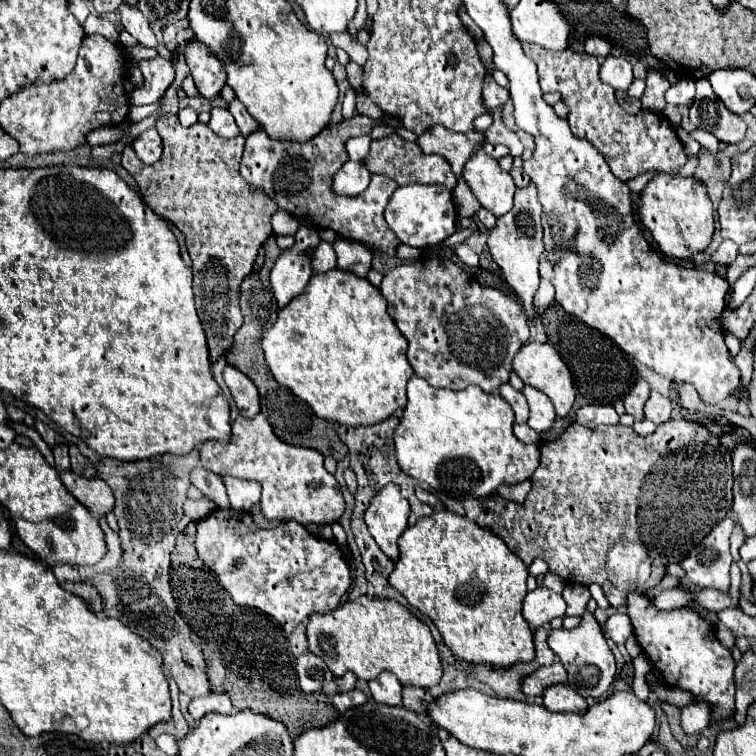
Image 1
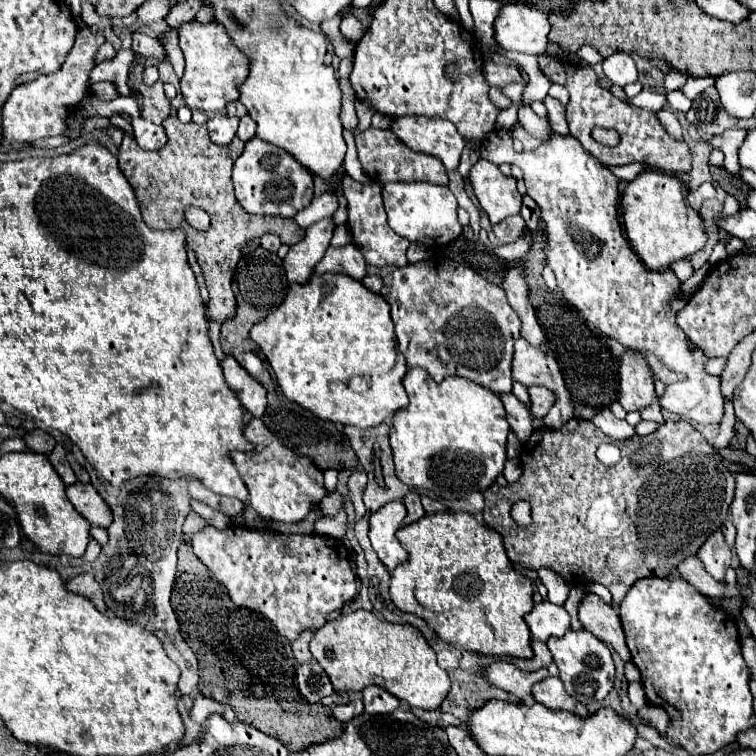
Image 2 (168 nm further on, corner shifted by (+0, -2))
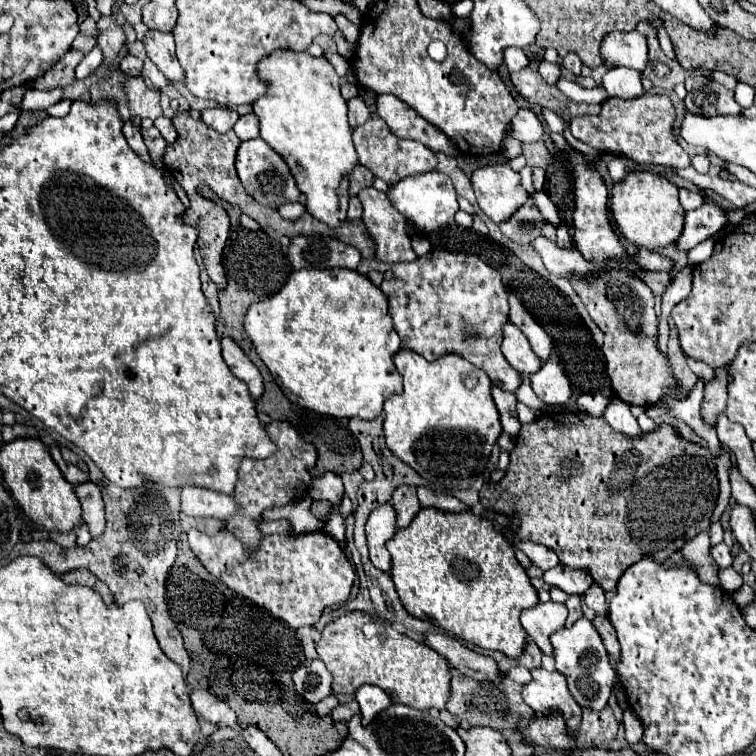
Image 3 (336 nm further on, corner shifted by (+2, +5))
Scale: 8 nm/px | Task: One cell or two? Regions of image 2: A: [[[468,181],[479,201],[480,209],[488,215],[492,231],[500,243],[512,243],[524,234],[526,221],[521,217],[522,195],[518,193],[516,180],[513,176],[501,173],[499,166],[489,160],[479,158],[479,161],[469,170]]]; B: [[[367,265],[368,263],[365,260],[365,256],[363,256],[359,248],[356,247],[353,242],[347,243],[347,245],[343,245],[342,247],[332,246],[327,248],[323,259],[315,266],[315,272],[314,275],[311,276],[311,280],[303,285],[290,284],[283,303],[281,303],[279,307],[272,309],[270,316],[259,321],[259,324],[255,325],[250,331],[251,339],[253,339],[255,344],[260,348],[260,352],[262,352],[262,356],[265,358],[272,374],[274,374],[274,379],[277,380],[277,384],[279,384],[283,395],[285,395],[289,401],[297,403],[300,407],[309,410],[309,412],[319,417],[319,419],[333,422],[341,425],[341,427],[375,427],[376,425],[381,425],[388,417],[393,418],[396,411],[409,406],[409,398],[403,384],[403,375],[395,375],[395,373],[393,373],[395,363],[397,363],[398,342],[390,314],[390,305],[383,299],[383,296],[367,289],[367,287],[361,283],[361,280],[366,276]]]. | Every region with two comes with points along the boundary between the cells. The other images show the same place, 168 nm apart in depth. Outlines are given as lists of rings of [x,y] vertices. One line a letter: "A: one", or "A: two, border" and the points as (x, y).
A: two, border (519, 214), (512, 214), (492, 224)
B: two, border (314, 274), (343, 272), (360, 281)

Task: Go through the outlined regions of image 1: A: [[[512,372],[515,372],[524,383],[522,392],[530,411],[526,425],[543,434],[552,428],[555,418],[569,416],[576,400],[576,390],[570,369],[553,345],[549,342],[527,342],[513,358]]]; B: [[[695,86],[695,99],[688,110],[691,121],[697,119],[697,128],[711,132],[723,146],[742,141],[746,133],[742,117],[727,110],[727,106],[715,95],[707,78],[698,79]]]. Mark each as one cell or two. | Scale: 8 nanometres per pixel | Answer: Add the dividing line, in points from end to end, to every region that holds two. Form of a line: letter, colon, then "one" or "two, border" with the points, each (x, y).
A: two, border (524, 385), (530, 384), (540, 390), (552, 404), (557, 416)
B: one

